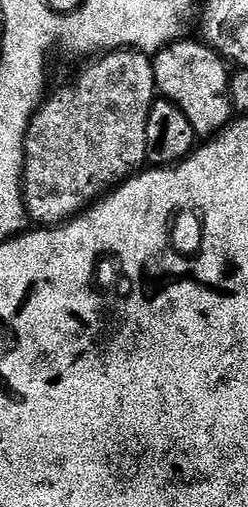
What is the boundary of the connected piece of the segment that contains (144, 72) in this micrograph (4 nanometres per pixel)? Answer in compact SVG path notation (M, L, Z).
M126 49L124 51L104 52L89 63L70 83L65 83L62 87L57 87L48 92L47 98L41 104L41 108L33 114L31 125L27 129L25 138L25 172L21 178L21 195L25 199L25 214L30 220L34 219L37 225L56 225L65 223L68 219L74 219L90 205L97 202L102 195L113 190L118 183L125 182L130 175L140 172L146 166L147 160L147 117L153 108L153 100L158 98L159 92L155 81L155 69L153 60L144 51L136 49Z

